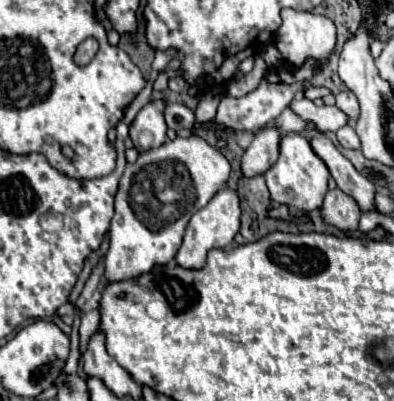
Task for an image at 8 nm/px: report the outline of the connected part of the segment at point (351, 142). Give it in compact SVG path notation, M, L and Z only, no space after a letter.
M344 126L336 132L338 136L338 142L342 144L342 148L352 148L352 150L360 150L360 138L358 134L354 132L352 126Z

